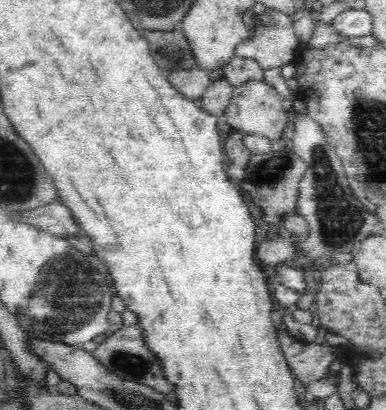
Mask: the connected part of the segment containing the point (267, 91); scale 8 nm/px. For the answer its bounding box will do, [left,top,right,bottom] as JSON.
[221,80,289,144]

